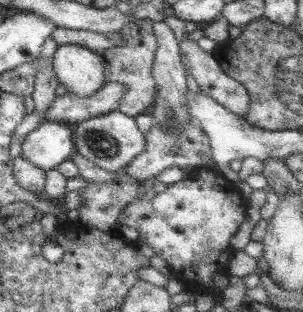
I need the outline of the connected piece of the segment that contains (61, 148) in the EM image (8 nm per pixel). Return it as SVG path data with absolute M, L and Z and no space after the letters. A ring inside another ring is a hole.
M44 121L22 144L22 157L45 171L60 167L74 153L74 131L67 122Z

